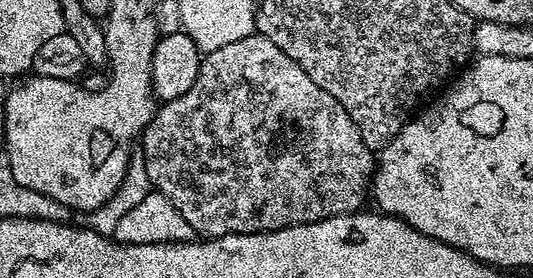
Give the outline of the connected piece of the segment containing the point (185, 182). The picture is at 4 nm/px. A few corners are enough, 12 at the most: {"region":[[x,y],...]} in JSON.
{"region":[[253,33],[142,132],[206,239],[359,211],[374,152]]}

